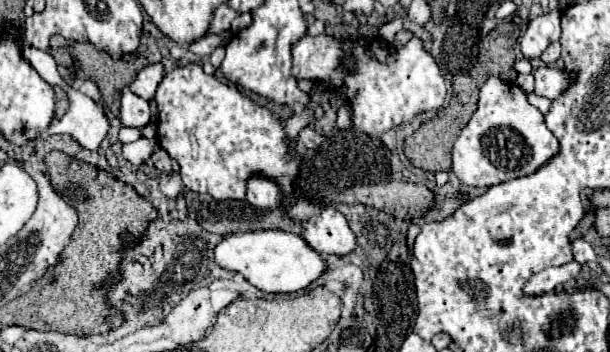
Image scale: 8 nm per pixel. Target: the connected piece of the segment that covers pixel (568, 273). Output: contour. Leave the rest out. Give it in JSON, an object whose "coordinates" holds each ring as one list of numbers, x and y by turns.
{"coordinates":[[574,260,570,264,558,266,558,268,546,268,534,276,530,276,530,280,524,284,522,292,526,296,540,296,544,292,554,292,558,286,566,284,568,280,576,278,580,272,580,264]]}

